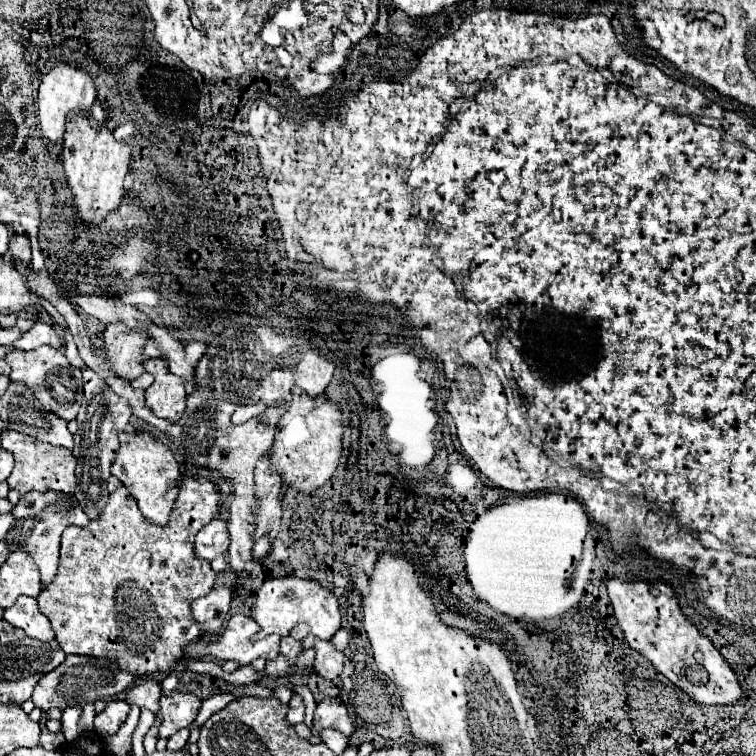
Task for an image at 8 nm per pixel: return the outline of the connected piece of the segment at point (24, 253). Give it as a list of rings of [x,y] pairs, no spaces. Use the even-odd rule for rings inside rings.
[[[17,234],[13,236],[13,240],[9,242],[9,254],[13,260],[23,262],[23,264],[31,264],[31,248],[29,248],[29,238],[27,234]]]

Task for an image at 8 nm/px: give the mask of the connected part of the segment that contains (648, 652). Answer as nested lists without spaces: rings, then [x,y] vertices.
[[[609,578],[607,592],[627,644],[639,654],[643,654],[663,676],[667,676],[675,686],[679,686],[691,700],[695,700],[701,706],[725,706],[735,704],[743,696],[741,684],[727,660],[719,654],[711,640],[703,636],[681,614],[679,602],[667,584],[623,582],[619,578]]]

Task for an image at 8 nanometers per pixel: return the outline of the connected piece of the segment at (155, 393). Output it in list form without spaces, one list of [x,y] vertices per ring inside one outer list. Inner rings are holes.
[[[163,358],[147,360],[145,370],[155,378],[155,382],[145,390],[147,408],[163,420],[177,422],[185,410],[185,386],[183,380],[169,372],[169,366]]]

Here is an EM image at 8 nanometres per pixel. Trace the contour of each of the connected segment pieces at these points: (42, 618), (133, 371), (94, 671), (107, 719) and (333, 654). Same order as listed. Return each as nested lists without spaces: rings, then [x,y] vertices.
[[[19,596],[15,606],[5,610],[3,616],[7,622],[11,622],[13,626],[25,630],[31,638],[37,638],[41,642],[51,642],[53,640],[53,630],[49,624],[49,618],[45,614],[41,614],[37,600],[29,598],[29,596]]]
[[[109,324],[105,328],[105,360],[111,370],[125,382],[133,382],[143,374],[141,352],[147,334],[139,330],[129,330],[123,324]]]
[[[67,656],[61,666],[57,666],[55,670],[47,672],[41,678],[41,682],[33,690],[31,700],[43,712],[47,712],[51,708],[59,708],[63,712],[69,706],[83,706],[87,702],[97,702],[97,700],[115,696],[133,684],[133,680],[135,680],[133,674],[129,674],[125,670],[111,672],[109,668],[105,668],[105,666],[109,666],[105,662],[109,662],[109,660],[103,658],[103,662],[101,662],[101,658],[91,658],[91,656]]]
[[[121,700],[109,702],[107,708],[95,716],[95,730],[103,738],[113,736],[113,734],[117,734],[121,724],[127,720],[127,716],[129,716],[129,704],[127,702],[121,702]]]
[[[315,640],[315,672],[327,680],[333,680],[343,670],[343,654],[333,648],[331,642]]]

